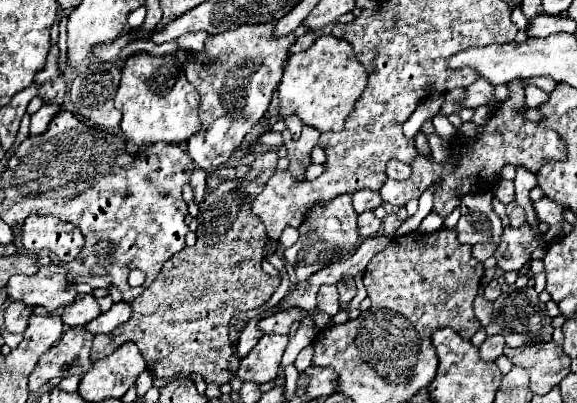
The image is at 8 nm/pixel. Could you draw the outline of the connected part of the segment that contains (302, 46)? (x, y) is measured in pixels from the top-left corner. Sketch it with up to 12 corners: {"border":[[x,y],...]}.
{"border":[[315,34],[297,38],[289,54],[305,52],[313,42]]}

